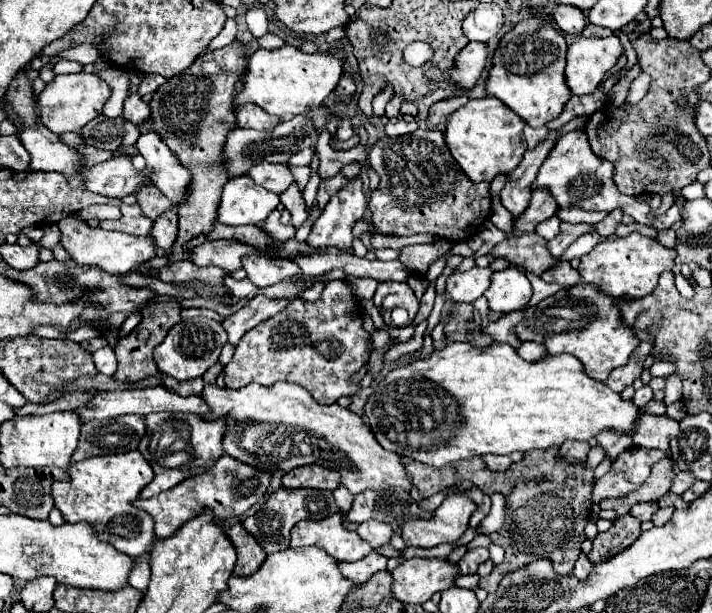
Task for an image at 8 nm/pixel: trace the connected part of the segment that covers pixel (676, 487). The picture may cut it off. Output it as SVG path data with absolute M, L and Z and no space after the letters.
M681 471L681 473L675 475L675 481L673 481L673 485L671 485L671 491L677 493L677 495L683 495L683 493L693 485L693 481L695 481L693 473L685 473L685 471Z

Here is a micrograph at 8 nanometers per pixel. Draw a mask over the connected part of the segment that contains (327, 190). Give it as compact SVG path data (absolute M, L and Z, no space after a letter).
M337 175L337 177L333 177L333 179L329 179L329 181L321 181L321 185L319 185L319 191L317 191L317 201L319 201L319 205L313 209L313 213L309 215L309 221L313 223L317 217L319 217L319 213L321 213L321 209L327 205L327 201L341 189L341 185L345 185L345 177L341 177L341 175Z

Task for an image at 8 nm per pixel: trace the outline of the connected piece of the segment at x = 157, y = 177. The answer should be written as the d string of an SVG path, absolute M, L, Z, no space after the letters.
M153 131L143 133L139 137L137 149L147 159L147 167L153 169L151 173L153 183L173 203L173 207L179 207L185 201L185 195L189 191L189 183L191 183L189 169L177 163L171 149Z

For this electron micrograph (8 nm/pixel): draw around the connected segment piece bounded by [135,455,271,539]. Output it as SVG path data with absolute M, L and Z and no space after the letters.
M223 455L205 473L185 479L181 485L177 485L169 491L163 491L151 499L137 499L135 507L147 511L153 517L155 537L165 539L165 537L171 537L185 521L203 513L207 507L213 509L213 513L219 521L225 521L235 515L243 515L251 505L255 505L267 493L269 481L271 481L269 473L249 467L245 463L239 463L229 455Z

